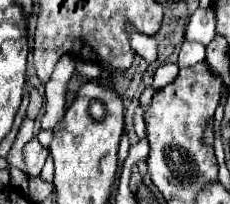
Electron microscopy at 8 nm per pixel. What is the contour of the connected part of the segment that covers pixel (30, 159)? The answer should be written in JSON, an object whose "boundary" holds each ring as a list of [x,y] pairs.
{"boundary":[[[36,137],[26,143],[26,147],[24,147],[24,163],[26,163],[26,173],[28,173],[28,177],[40,175],[46,157],[48,157],[48,149],[42,147]]]}

